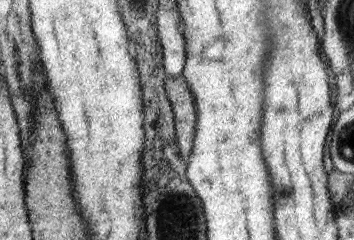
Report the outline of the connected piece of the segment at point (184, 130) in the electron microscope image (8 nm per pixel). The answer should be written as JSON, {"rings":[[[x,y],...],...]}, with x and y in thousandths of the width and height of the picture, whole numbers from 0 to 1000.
{"rings":[[[469,325],[466,383],[494,492],[494,579],[514,663],[531,667],[554,546],[554,438],[520,325]]]}

